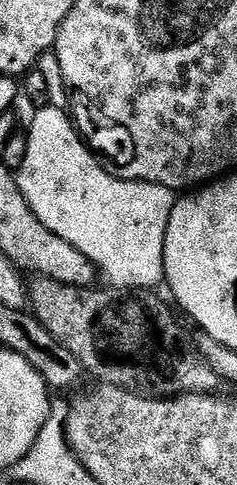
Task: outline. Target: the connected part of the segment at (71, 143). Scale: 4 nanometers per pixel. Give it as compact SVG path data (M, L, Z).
M43 105L43 108L40 109L39 112L36 113L35 116L31 119L31 128L28 129L27 135L25 134L25 150L23 152L23 158L19 160L19 165L17 168L17 178L19 181L19 192L23 194L25 197L25 201L29 205L29 209L33 209L33 213L37 217L37 221L41 221L41 225L45 225L45 229L49 229L56 235L57 237L61 237L61 241L69 241L69 245L73 245L73 249L77 249L81 253L85 253L85 257L89 257L89 261L91 263L94 263L96 272L100 276L103 275L107 279L112 279L114 286L119 289L155 289L158 288L158 283L162 284L164 282L163 277L163 245L164 245L164 239L165 239L165 233L167 232L167 222L169 221L169 217L171 216L171 209L175 205L176 196L173 194L172 188L169 187L163 187L160 183L139 183L136 179L121 179L117 175L112 175L110 170L96 156L93 154L91 156L91 151L89 148L86 147L85 144L83 144L83 139L81 136L78 135L77 132L75 132L75 127L73 124L71 124L71 119L68 112L66 110L63 110L61 108L55 108L50 105Z

